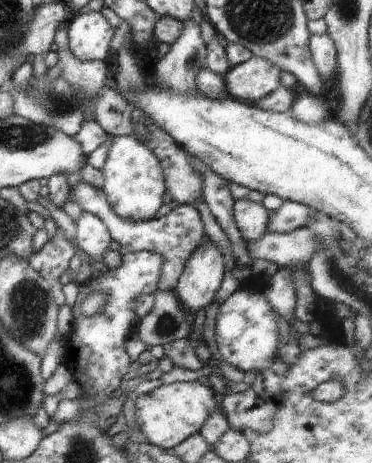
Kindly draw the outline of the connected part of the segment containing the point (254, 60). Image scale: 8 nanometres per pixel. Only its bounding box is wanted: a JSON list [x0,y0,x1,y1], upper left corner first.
[224,56,281,104]

